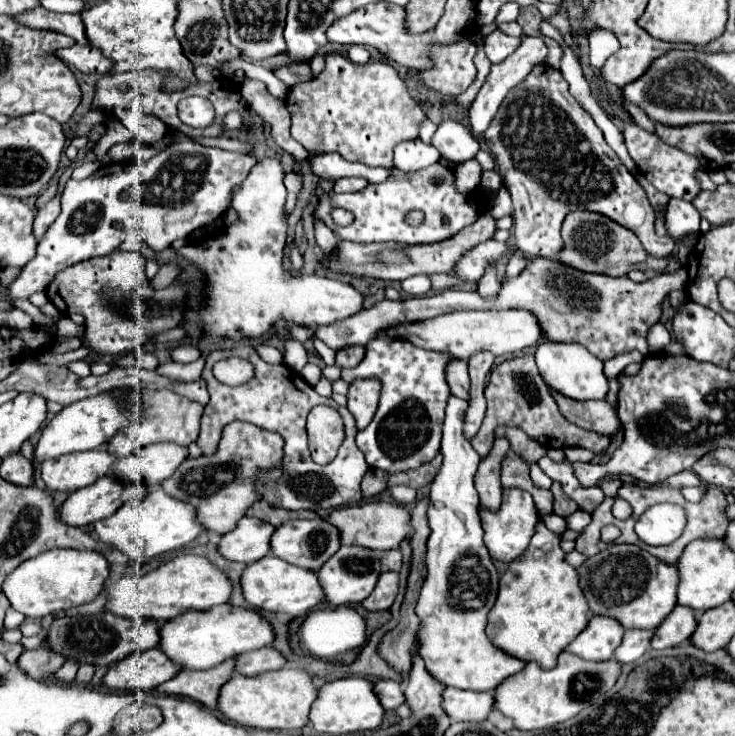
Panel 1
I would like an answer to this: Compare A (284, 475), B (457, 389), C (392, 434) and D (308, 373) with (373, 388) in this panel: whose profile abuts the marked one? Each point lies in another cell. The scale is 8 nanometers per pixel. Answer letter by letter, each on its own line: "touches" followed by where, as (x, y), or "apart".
A: touches (352, 416)
B: apart
C: touches (379, 396)
D: apart

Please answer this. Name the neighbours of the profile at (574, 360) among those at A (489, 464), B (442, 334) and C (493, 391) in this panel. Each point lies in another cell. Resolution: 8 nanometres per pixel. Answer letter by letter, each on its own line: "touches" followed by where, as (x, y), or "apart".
A: apart
B: touches (539, 344)
C: touches (539, 372)

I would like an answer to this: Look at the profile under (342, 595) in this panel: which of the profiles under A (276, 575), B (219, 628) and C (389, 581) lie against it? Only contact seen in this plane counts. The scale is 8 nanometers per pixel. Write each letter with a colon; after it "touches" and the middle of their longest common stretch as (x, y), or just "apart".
A: touches (321, 587)
B: apart
C: touches (372, 589)

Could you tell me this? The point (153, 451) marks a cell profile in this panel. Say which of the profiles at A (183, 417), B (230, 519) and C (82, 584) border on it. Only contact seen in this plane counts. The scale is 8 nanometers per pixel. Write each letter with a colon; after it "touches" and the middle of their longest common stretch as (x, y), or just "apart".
A: touches (159, 442)
B: touches (174, 471)
C: apart

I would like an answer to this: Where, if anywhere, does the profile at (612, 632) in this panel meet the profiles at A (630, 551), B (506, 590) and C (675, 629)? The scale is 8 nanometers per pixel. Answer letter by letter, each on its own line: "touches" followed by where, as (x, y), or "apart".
A: touches (614, 618)
B: touches (580, 633)
C: apart

